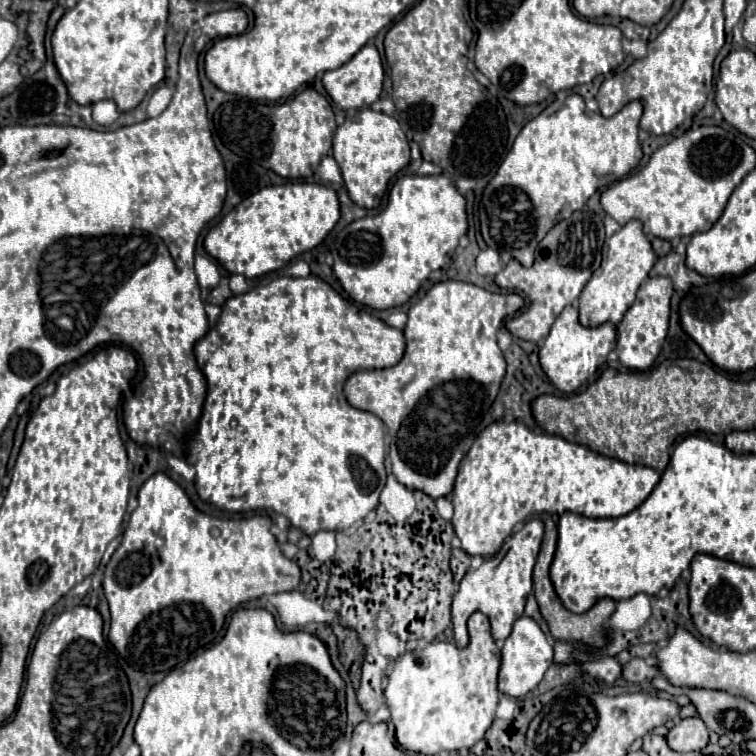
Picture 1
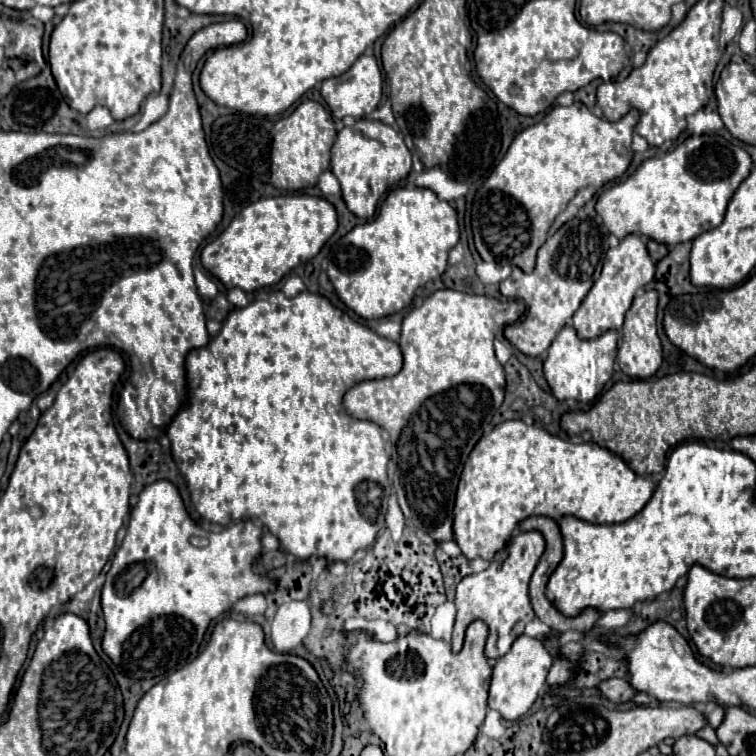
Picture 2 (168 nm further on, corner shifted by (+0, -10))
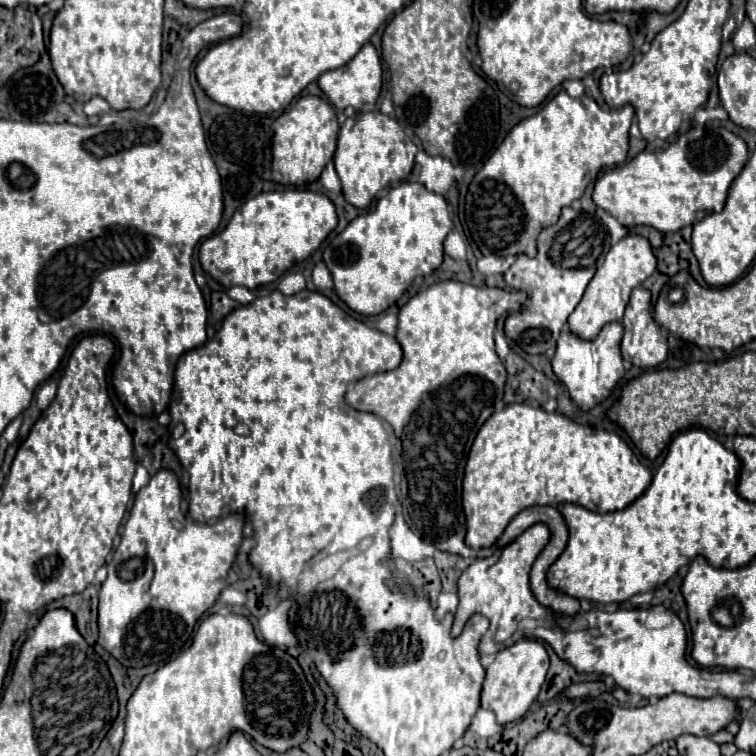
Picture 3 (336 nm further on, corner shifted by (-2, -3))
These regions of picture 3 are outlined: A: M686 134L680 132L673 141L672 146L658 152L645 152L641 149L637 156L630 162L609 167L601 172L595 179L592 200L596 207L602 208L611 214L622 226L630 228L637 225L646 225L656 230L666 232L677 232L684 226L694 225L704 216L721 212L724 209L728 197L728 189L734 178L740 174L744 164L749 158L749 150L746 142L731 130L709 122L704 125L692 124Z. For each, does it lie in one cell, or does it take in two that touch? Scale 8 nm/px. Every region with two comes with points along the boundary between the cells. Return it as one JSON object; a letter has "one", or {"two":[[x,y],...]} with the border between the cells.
{"A":"one"}

